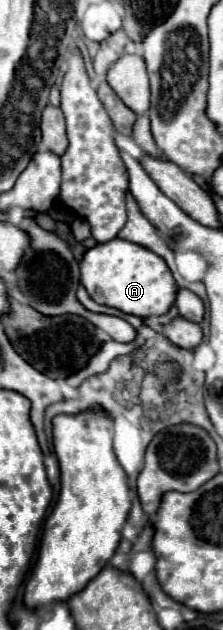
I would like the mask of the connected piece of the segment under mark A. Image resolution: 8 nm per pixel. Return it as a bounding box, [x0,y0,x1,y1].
[81,239,177,317]

